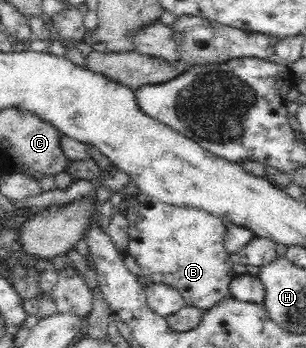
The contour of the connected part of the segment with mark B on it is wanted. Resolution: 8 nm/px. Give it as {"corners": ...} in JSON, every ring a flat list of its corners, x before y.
{"corners":[[138,193,125,206,129,223,126,253,141,267,147,283,170,285,182,293,186,306,210,309,228,296,236,273,223,246,227,223,211,213,192,206,175,206]]}

